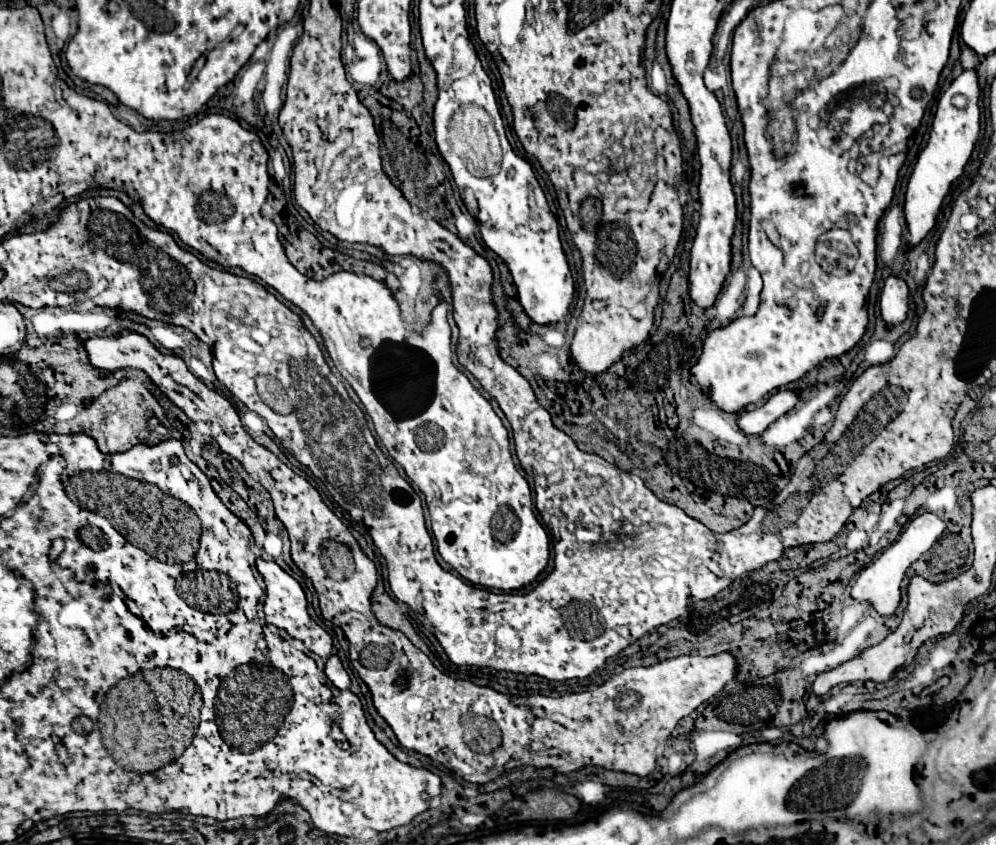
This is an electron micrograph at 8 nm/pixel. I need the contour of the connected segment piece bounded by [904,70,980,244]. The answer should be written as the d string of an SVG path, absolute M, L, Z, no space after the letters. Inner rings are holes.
M964 70L952 86L942 94L938 102L938 110L932 122L932 132L928 146L920 152L918 162L912 170L912 176L908 180L908 190L906 190L906 204L904 204L904 216L908 222L908 232L910 232L910 244L918 244L926 232L936 224L936 216L940 212L942 200L950 190L950 184L962 174L972 150L974 142L980 134L980 110L978 110L978 98L980 98L980 88L978 88L978 78L974 70ZM956 94L966 96L966 106L958 108L952 104L952 98Z

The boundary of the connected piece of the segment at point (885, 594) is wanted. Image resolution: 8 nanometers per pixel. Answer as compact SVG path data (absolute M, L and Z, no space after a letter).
M920 514L920 516L916 516L908 524L908 528L900 534L900 538L890 548L886 548L876 558L876 562L868 564L862 570L862 574L858 576L856 584L852 586L852 598L870 602L872 608L878 614L894 614L894 610L900 604L900 584L902 584L902 578L904 578L906 570L912 566L914 560L918 560L924 552L928 552L932 548L932 544L940 538L940 534L944 530L946 530L946 524L938 516L934 516L934 514Z

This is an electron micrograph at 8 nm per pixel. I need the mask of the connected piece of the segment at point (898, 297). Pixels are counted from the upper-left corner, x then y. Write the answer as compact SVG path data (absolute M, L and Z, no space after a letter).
M900 276L886 278L886 286L882 288L880 294L882 318L892 326L904 322L908 316L908 298L910 298L910 290L904 278Z

